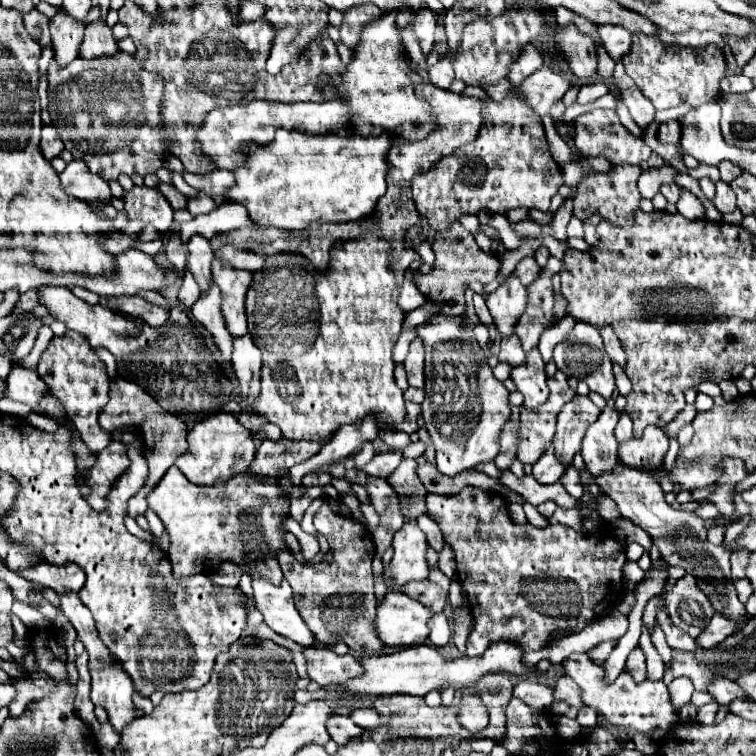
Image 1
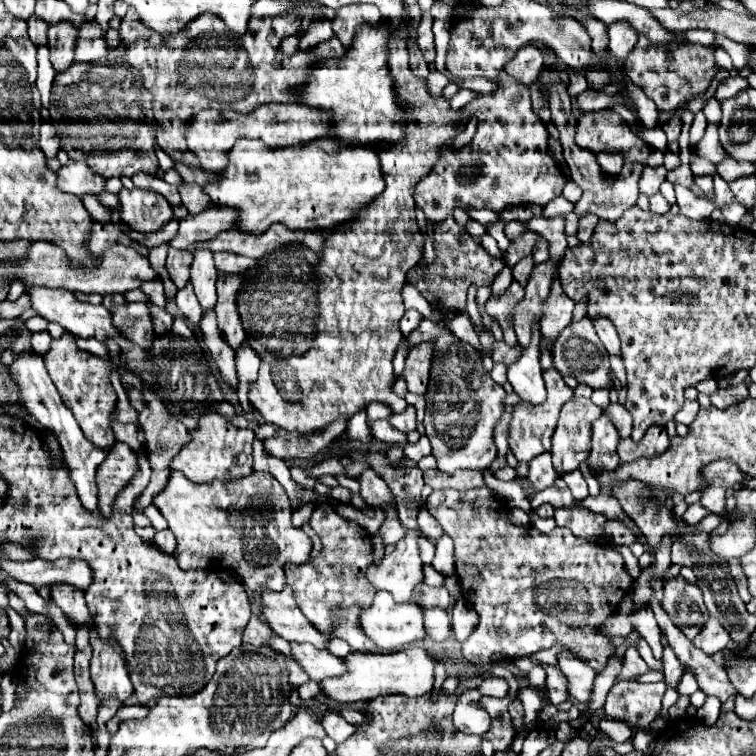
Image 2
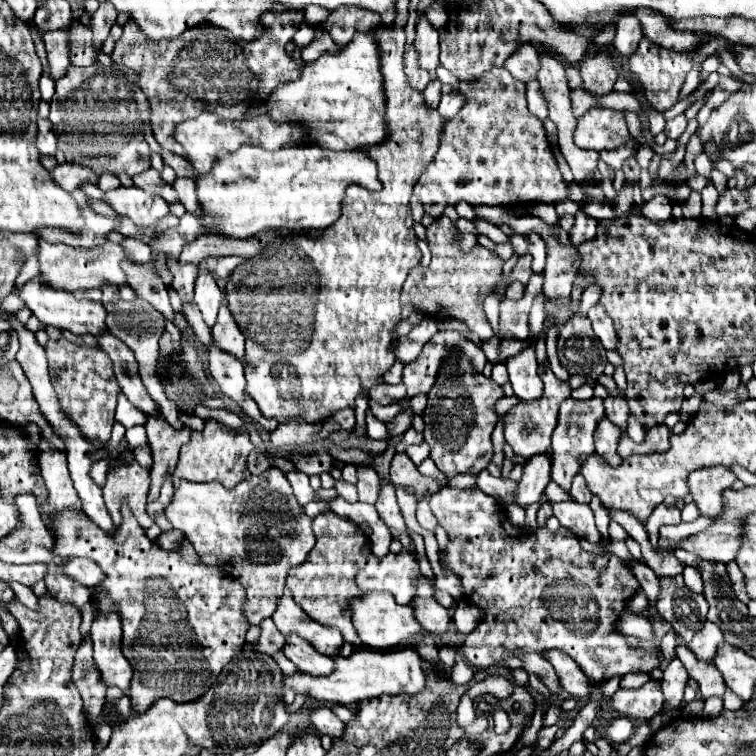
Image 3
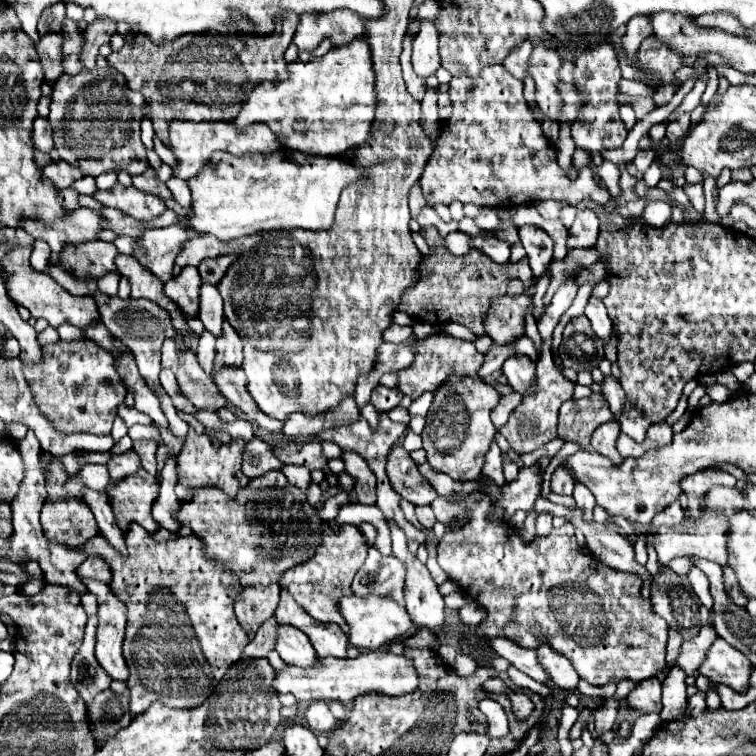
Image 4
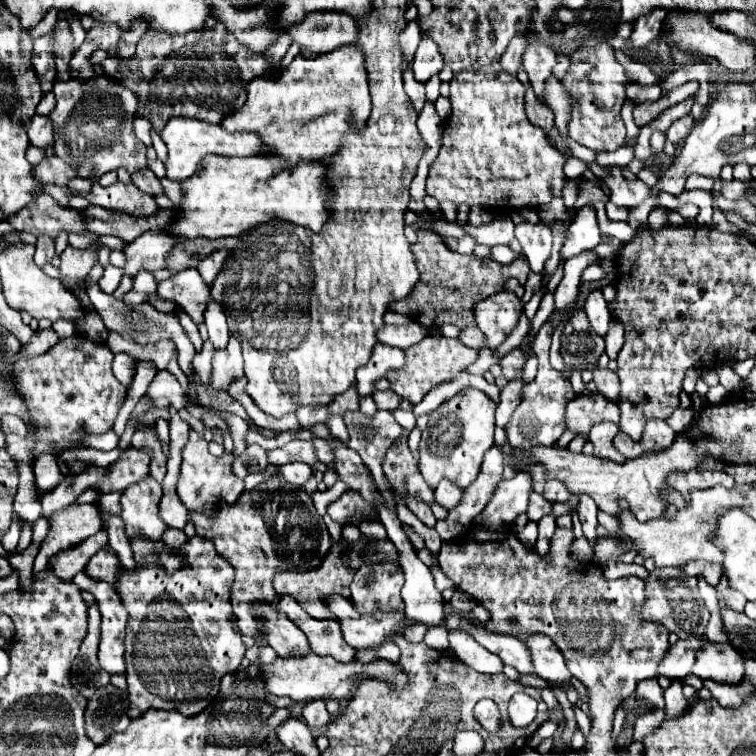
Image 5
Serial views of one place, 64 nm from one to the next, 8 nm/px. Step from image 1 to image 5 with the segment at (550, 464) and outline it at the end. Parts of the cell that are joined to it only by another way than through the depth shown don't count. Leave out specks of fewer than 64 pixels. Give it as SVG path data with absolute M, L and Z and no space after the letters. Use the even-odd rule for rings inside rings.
M518 472L512 480L504 480L486 508L474 518L474 524L484 524L484 528L510 526L512 520L526 512L528 498L532 494L532 476L528 472Z

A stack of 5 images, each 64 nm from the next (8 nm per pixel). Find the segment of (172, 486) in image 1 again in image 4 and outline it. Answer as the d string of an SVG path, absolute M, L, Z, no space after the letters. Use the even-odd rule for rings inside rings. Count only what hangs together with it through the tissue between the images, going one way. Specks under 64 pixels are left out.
M280 470L252 478L234 498L218 486L190 488L190 494L190 500L180 502L176 520L202 540L206 558L228 566L240 576L244 590L234 600L234 611L246 632L256 632L262 622L275 614L282 592L282 574L312 558L324 534L322 520L314 514L306 496Z

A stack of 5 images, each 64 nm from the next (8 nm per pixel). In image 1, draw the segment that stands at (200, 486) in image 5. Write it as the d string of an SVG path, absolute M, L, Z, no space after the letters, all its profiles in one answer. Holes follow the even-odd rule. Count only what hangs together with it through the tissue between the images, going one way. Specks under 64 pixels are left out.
M218 412L202 422L196 422L188 430L188 454L176 460L178 470L198 486L212 486L216 480L230 480L232 476L244 474L252 456L256 454L256 444L250 436L250 430L244 428L238 418L230 412Z

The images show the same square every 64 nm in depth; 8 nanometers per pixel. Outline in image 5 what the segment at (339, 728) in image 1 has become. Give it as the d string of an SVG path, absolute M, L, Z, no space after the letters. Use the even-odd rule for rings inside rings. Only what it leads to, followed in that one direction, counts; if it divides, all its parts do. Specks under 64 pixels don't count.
M322 700L308 702L302 710L302 718L308 724L308 728L314 732L322 732L332 722L332 716L326 710L326 702L322 702Z

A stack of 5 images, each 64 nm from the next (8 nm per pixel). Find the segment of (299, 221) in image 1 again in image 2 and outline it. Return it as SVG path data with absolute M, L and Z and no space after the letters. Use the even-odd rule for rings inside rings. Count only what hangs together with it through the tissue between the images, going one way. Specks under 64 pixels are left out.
M316 138L308 144L268 148L262 140L238 140L230 152L230 166L224 170L224 180L220 184L210 184L204 192L212 198L216 206L238 208L238 228L246 232L264 232L272 224L284 224L290 230L330 230L346 220L352 220L362 208L366 208L374 198L384 192L386 184L382 178L382 166L378 158L378 148L340 144L332 138Z

